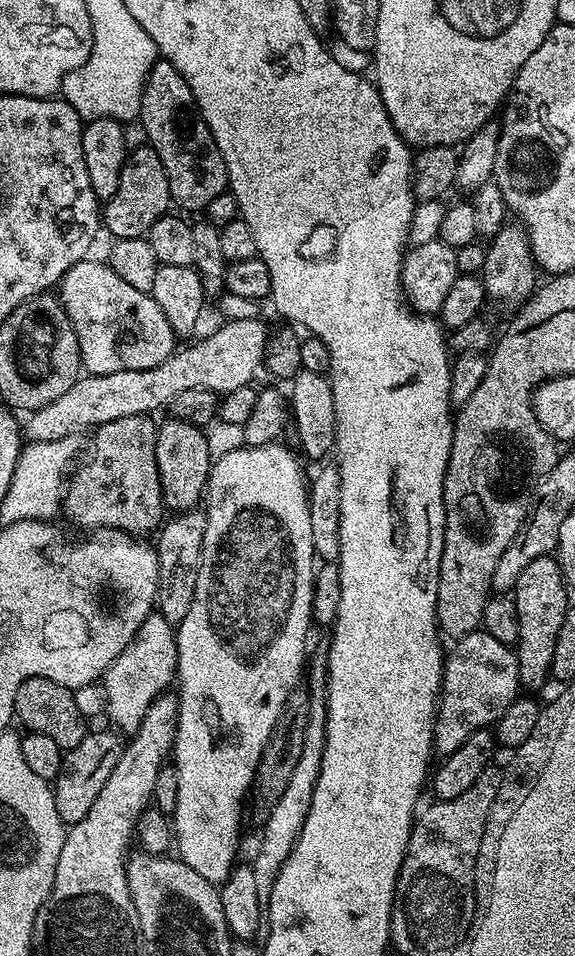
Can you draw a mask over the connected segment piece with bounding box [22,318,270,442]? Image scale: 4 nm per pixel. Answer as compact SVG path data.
M263 319L254 320L228 320L221 328L216 328L205 340L192 344L189 348L181 347L172 353L166 362L154 366L150 370L118 370L114 374L81 375L79 380L66 390L66 394L60 395L50 406L36 408L27 413L22 424L22 432L31 442L54 442L58 438L76 436L83 428L95 430L106 422L114 422L118 418L130 418L155 413L155 408L171 405L174 394L182 394L182 390L194 390L206 388L211 392L223 394L233 392L239 388L247 388L253 383L256 371L261 371L264 363L264 354L268 351L268 338L270 328L263 324Z

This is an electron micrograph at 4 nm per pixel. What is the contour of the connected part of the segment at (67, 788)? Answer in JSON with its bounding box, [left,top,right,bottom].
[54,731,124,826]

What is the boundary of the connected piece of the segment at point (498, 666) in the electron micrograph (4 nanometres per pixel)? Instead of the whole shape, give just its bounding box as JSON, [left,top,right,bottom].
[434,630,522,754]

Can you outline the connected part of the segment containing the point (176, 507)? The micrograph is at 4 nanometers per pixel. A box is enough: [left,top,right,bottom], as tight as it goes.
[156,418,214,514]

